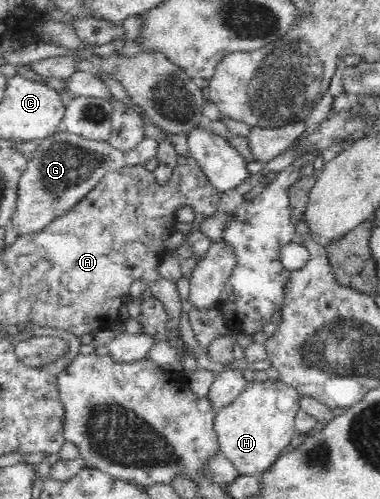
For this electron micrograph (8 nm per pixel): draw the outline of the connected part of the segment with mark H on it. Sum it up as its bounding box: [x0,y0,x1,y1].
[214,380,301,477]

